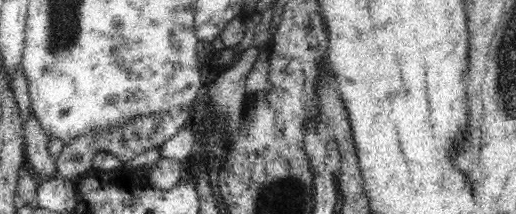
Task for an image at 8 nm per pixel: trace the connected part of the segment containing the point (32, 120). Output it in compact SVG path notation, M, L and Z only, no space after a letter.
M32 110L27 122L24 123L24 129L25 152L27 152L25 157L31 173L41 177L41 180L52 179L59 175L56 171L56 157L47 148L49 135L43 133L43 127Z

